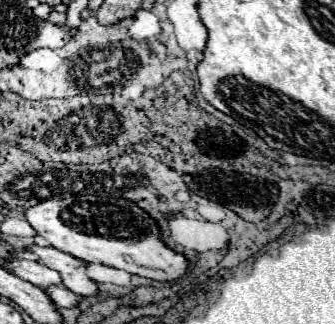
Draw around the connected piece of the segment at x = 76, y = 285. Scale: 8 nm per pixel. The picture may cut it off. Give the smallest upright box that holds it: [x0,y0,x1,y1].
[27,245,97,297]

